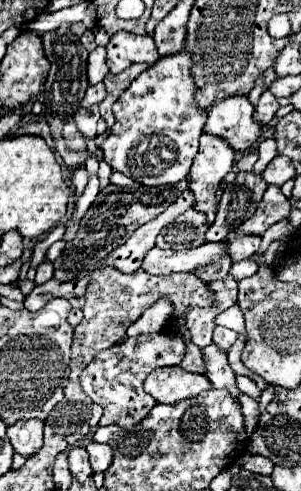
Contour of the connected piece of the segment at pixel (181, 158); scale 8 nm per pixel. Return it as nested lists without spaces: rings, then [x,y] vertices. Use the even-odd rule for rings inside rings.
[[[186,50],[160,58],[116,100],[112,106],[116,124],[100,146],[112,170],[130,176],[142,186],[178,184],[190,174],[192,160],[198,152],[198,140],[206,124],[206,110],[194,106],[196,86],[190,68],[192,56]]]

